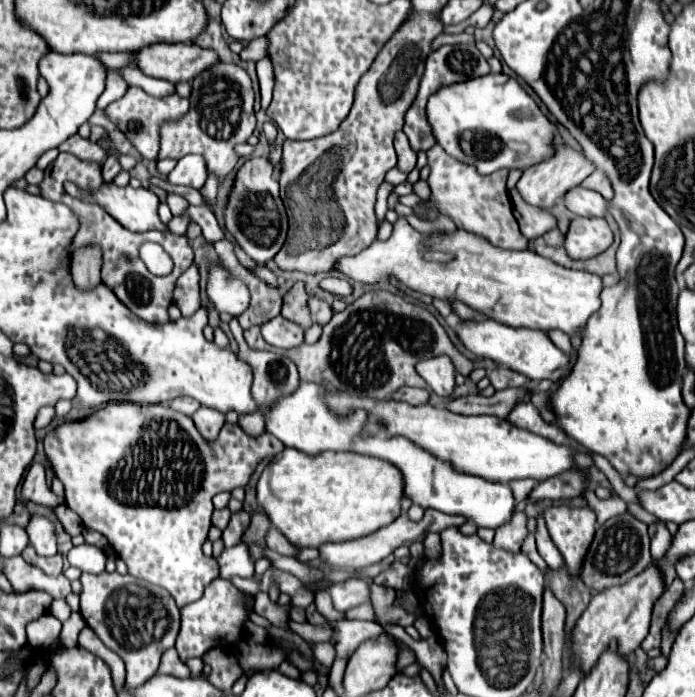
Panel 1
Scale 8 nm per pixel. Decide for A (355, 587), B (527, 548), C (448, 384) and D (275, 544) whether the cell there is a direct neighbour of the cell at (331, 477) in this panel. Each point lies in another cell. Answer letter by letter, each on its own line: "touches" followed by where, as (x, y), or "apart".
A: apart
B: apart
C: apart
D: touches (285, 536)

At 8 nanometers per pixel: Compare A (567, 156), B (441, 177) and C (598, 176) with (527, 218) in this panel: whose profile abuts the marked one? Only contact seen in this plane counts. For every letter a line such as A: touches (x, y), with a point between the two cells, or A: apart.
A: touches (528, 203)
B: touches (523, 234)
C: apart

